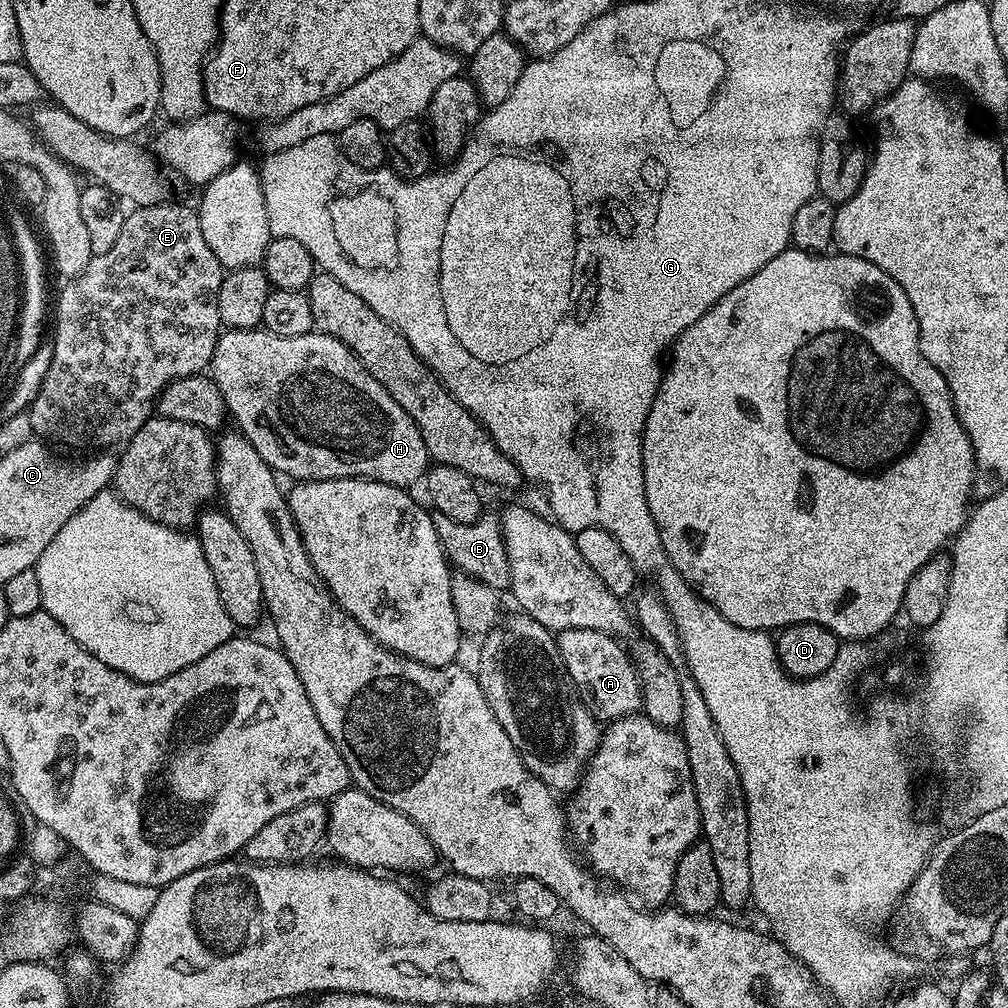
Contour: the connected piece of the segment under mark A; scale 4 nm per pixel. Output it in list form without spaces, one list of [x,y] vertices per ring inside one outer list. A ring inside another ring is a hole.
[[[566,630],[556,636],[560,657],[581,701],[604,722],[635,716],[642,708],[636,665],[620,644],[617,637],[598,630]]]

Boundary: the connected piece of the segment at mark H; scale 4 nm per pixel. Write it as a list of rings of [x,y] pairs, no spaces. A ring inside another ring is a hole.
[[[263,327],[247,328],[246,330],[229,328],[221,331],[220,337],[216,339],[210,376],[216,381],[218,390],[224,396],[224,404],[228,407],[231,419],[236,419],[235,427],[244,433],[244,437],[251,442],[254,450],[258,450],[258,454],[262,454],[262,458],[272,469],[277,473],[285,472],[286,475],[293,476],[291,478],[293,481],[363,478],[408,490],[413,487],[411,484],[416,484],[419,480],[421,483],[430,468],[426,442],[422,442],[422,434],[418,430],[418,426],[414,426],[410,414],[406,410],[402,410],[402,406],[398,406],[398,402],[394,402],[394,398],[390,398],[390,394],[382,386],[382,382],[378,382],[378,378],[374,378],[374,374],[370,374],[370,370],[366,370],[366,366],[362,366],[360,359],[342,341],[330,334],[313,330],[306,334],[298,334],[298,338],[286,338],[269,332]]]

